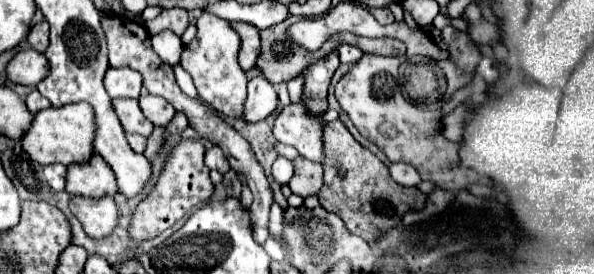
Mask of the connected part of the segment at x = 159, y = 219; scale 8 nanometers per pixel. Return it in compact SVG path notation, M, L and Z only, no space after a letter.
M185 139L171 151L155 189L147 199L143 199L143 203L133 215L133 221L129 227L129 233L133 239L145 241L161 235L185 213L189 213L195 205L209 199L209 195L213 193L213 183L209 179L209 169L203 163L203 155L205 155L205 147L199 139Z

